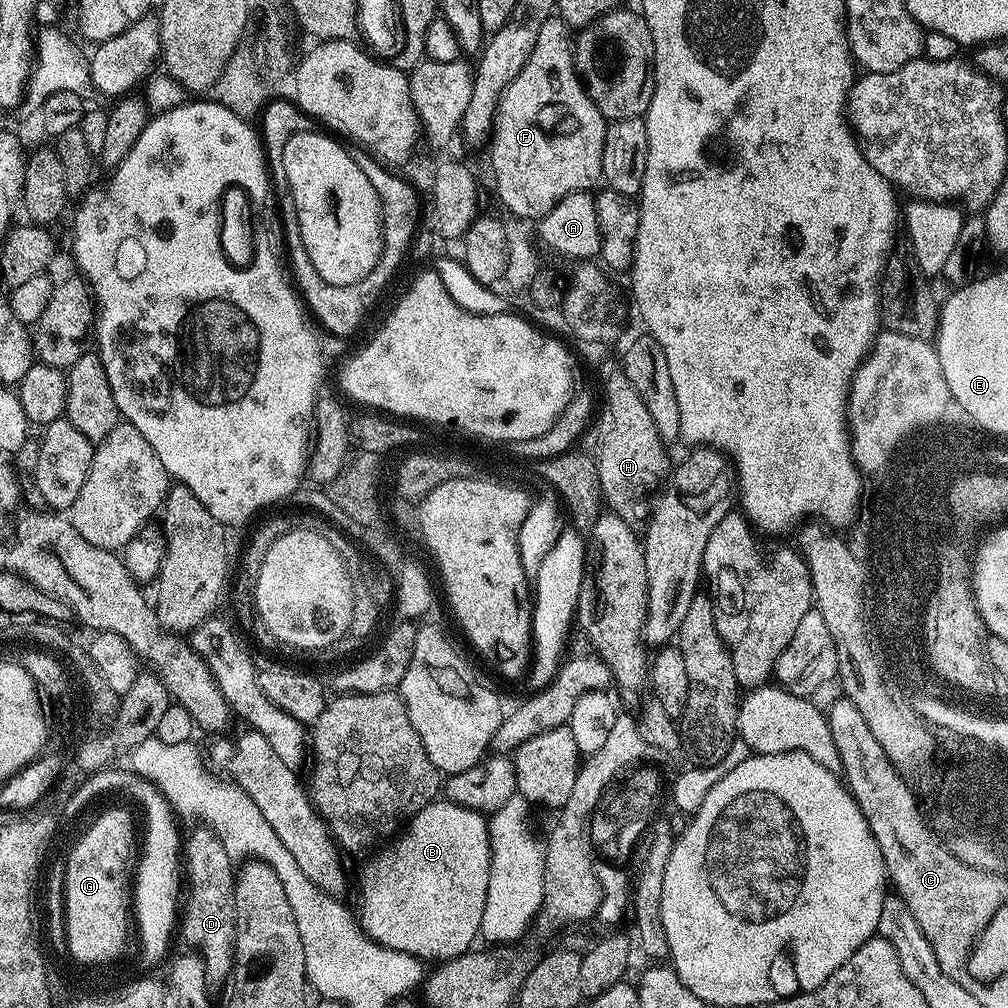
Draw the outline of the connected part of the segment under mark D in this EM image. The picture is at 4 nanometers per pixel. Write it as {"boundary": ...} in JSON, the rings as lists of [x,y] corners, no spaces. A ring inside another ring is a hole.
{"boundary":[[[206,827],[197,829],[189,840],[187,837],[182,848],[183,859],[188,859],[188,901],[184,900],[182,904],[184,940],[204,964],[207,983],[220,986],[232,975],[232,959],[236,949],[236,872],[234,861],[226,854],[220,839]]]}

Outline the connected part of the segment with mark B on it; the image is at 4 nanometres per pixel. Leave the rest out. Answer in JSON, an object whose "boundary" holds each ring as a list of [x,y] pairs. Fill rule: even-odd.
{"boundary":[[[443,798],[427,804],[425,808],[418,810],[418,814],[407,821],[403,831],[401,831],[391,842],[385,843],[383,847],[379,849],[381,852],[365,866],[364,873],[360,876],[360,912],[358,908],[360,927],[363,928],[367,936],[371,937],[372,940],[378,942],[382,946],[386,946],[390,950],[398,950],[399,952],[405,952],[406,954],[415,956],[416,959],[421,962],[427,962],[427,960],[436,960],[432,962],[443,962],[445,960],[453,960],[456,956],[461,956],[461,954],[469,951],[469,949],[475,945],[472,943],[478,940],[480,936],[482,910],[486,904],[486,886],[490,880],[489,872],[492,852],[489,848],[488,821],[485,813],[466,810],[462,806],[454,806]]]}

